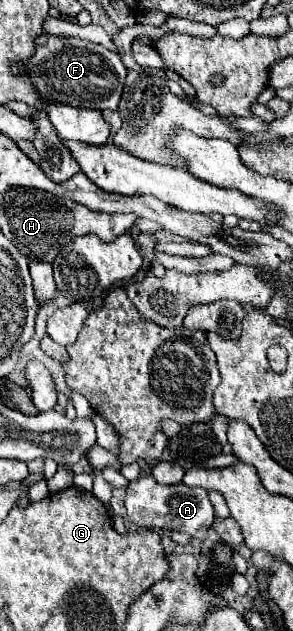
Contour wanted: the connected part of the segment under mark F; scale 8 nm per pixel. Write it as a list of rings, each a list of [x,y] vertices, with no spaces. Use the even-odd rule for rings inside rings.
[[[41,35],[37,39],[37,51],[29,61],[29,75],[43,99],[105,111],[117,109],[127,69],[121,57],[103,45],[77,37],[59,39],[57,35]]]

